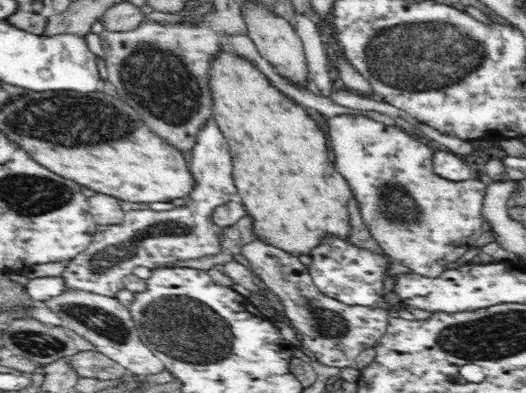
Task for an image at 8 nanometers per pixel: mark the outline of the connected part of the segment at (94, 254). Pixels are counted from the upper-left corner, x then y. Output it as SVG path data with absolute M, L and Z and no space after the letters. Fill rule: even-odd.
M213 117L197 133L188 168L195 185L185 205L168 211L129 210L124 212L123 223L98 225L89 247L69 260L61 273L65 290L83 290L116 298L116 293L124 289L124 277L133 274L138 265L153 270L158 266L165 268L167 263L219 253L222 243L211 213L215 207L237 200L238 191L233 182L228 141Z

